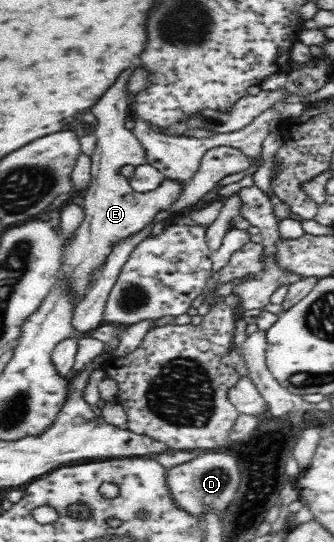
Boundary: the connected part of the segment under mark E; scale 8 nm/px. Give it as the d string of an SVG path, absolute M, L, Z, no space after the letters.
M133 68L121 72L120 78L107 90L101 100L91 110L89 118L96 125L93 134L96 136L95 152L91 154L91 182L81 194L85 218L79 226L73 240L63 246L63 266L61 272L71 277L71 287L76 292L77 302L89 290L89 274L94 266L107 258L113 249L113 242L120 238L140 232L153 223L155 216L161 212L174 211L174 204L182 197L186 184L175 178L164 178L159 186L145 192L135 191L129 184L129 178L121 173L121 168L131 164L140 165L146 162L145 149L132 130L125 127L131 119L131 99L127 92L127 82Z

